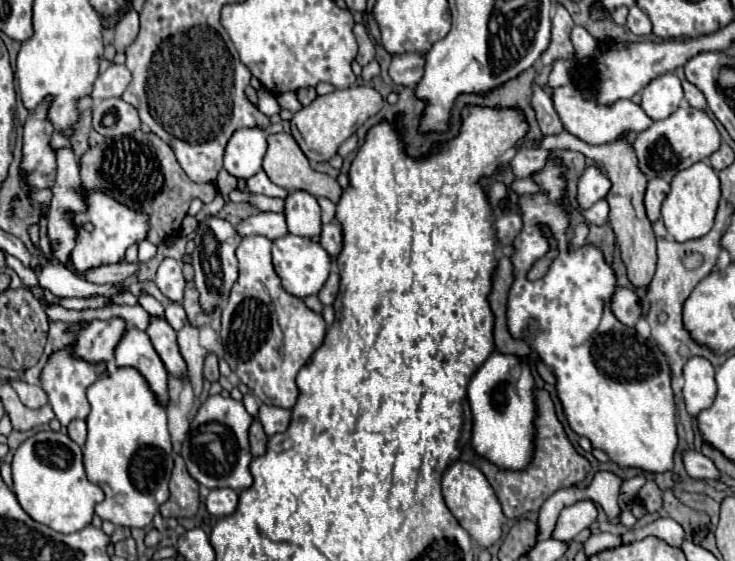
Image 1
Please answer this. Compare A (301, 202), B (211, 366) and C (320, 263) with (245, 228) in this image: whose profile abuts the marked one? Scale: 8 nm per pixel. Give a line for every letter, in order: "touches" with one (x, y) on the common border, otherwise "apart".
A: touches (286, 221)
B: apart
C: touches (281, 236)

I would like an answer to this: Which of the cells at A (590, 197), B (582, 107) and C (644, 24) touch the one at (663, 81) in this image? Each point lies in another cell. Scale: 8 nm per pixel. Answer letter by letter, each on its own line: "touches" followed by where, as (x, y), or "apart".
A: apart
B: touches (645, 113)
C: apart

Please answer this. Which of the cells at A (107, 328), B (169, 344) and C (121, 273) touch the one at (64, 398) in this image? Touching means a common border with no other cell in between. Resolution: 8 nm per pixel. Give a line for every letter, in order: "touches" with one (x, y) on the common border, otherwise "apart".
A: touches (84, 360)
B: apart
C: apart

